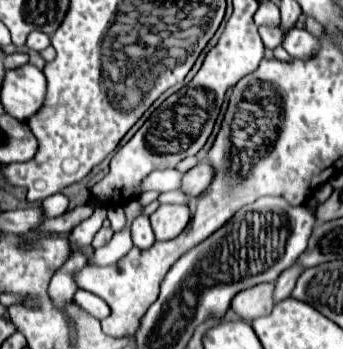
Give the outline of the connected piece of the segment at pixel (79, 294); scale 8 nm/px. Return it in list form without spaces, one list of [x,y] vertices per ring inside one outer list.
[[[77,290],[73,296],[73,302],[79,304],[79,308],[83,308],[87,314],[95,316],[97,320],[103,320],[109,316],[109,306],[99,296],[95,296],[87,290]]]

